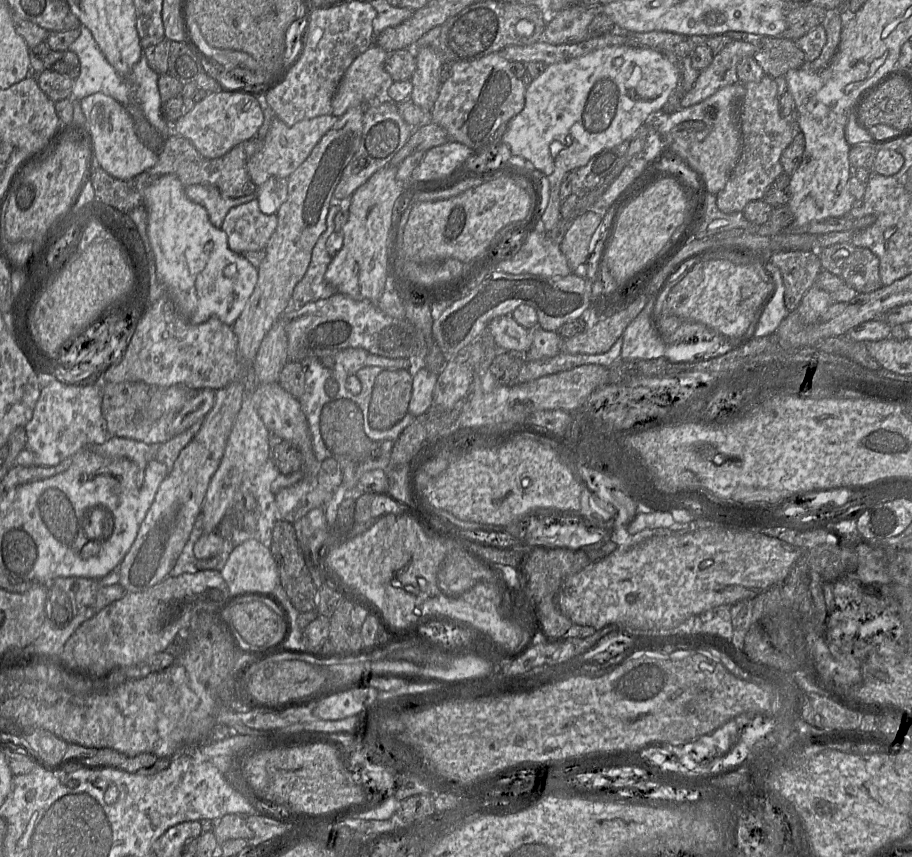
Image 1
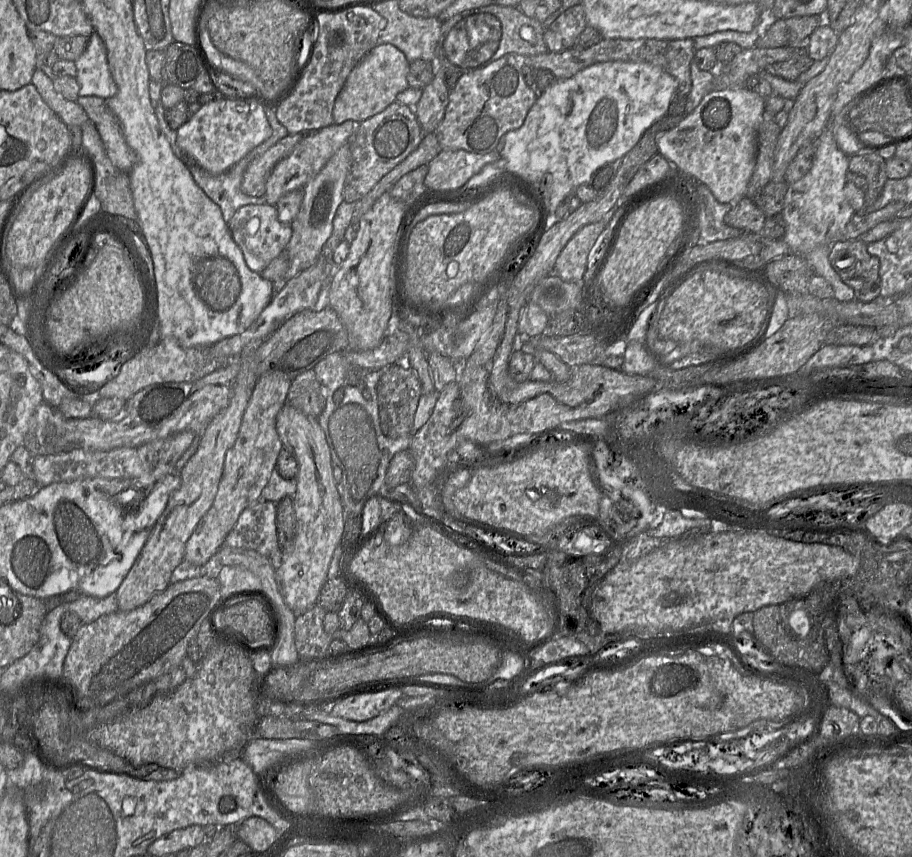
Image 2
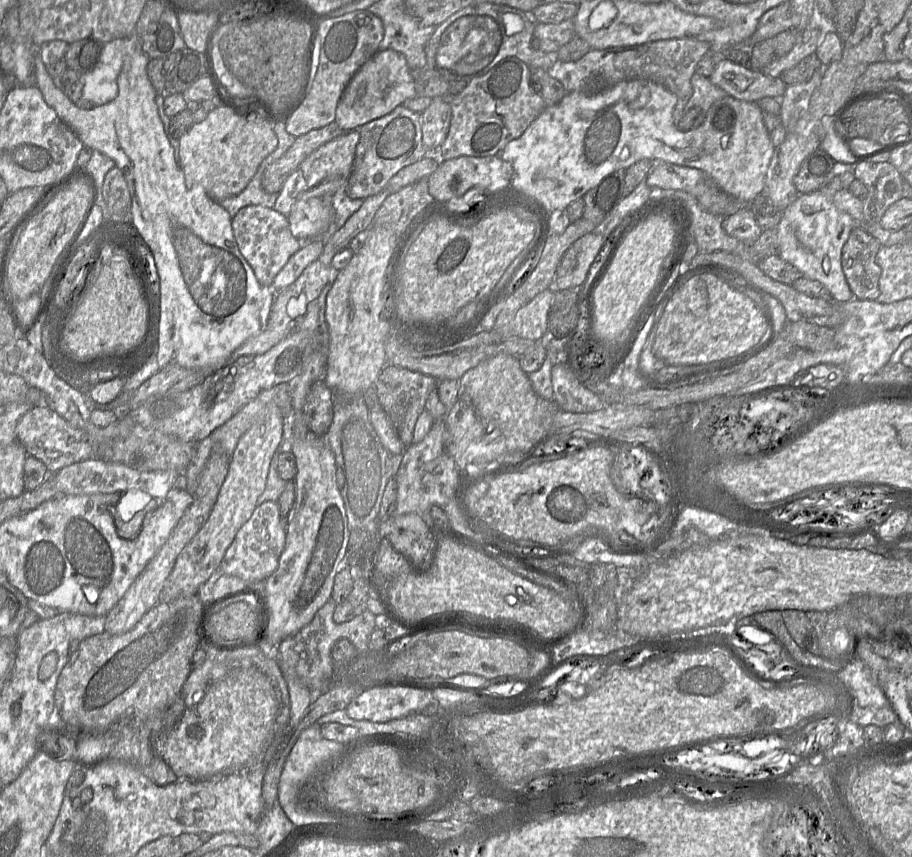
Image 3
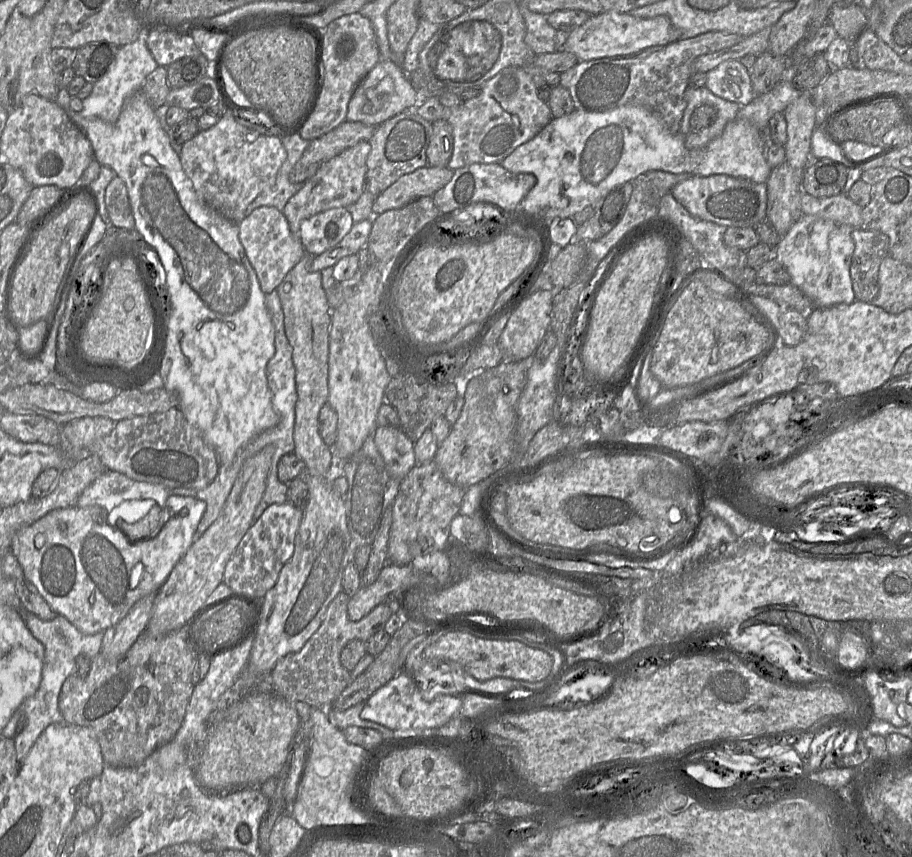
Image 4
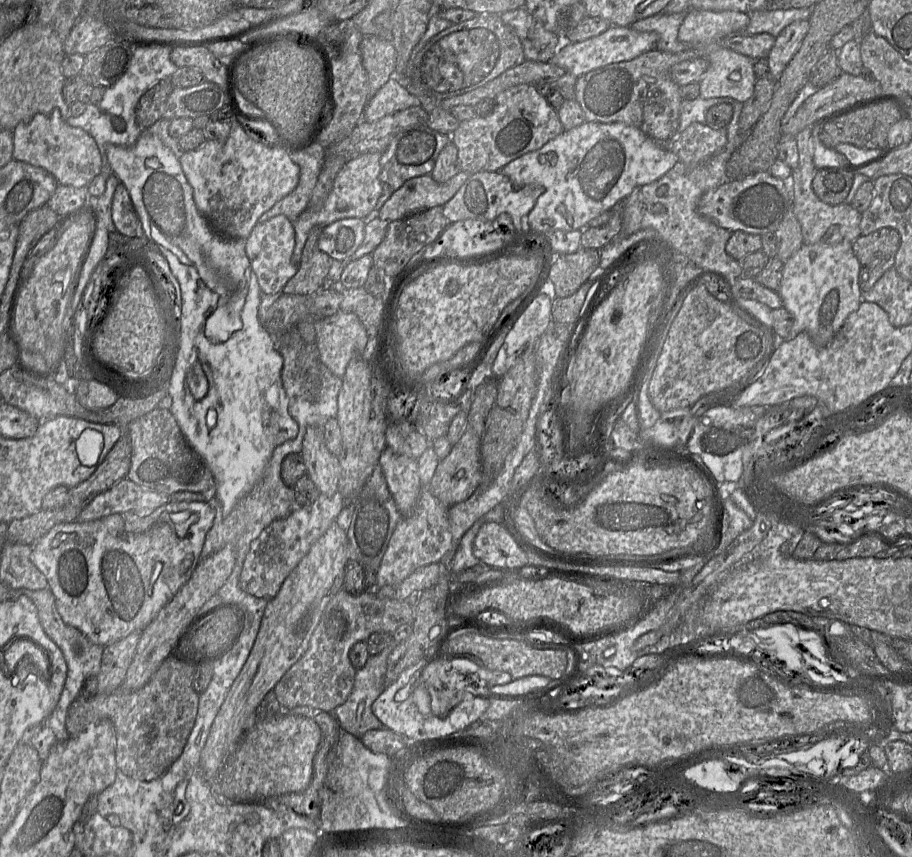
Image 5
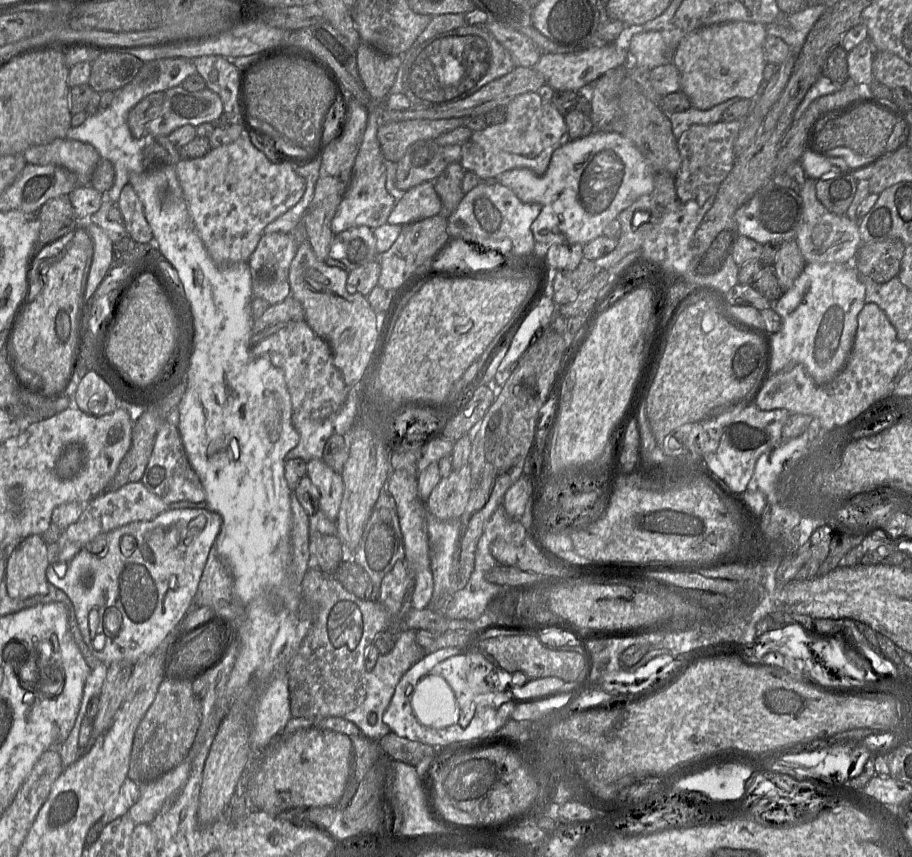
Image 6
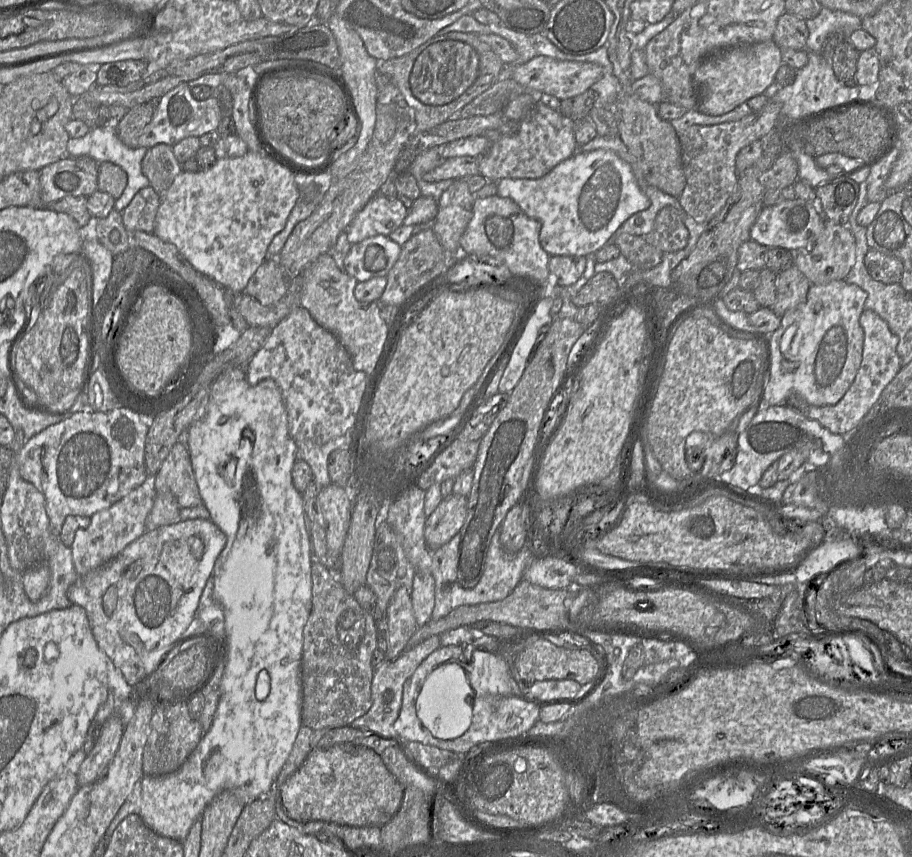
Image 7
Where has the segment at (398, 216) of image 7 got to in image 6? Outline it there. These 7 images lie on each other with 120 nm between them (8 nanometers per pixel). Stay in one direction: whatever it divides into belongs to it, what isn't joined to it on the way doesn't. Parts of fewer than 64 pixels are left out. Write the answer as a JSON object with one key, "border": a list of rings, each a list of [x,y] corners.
{"border":[[[368,109],[368,121],[361,146],[355,159],[349,185],[337,207],[331,222],[334,235],[357,226],[375,229],[388,223],[388,218],[396,205],[395,198],[386,188],[386,169],[384,156],[377,138],[380,116],[377,111]]]}

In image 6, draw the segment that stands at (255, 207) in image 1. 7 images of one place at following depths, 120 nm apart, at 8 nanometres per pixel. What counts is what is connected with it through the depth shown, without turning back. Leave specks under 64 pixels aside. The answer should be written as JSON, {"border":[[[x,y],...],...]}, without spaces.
{"border":[[[292,233],[263,234],[247,263],[254,275],[288,280],[298,245]]]}

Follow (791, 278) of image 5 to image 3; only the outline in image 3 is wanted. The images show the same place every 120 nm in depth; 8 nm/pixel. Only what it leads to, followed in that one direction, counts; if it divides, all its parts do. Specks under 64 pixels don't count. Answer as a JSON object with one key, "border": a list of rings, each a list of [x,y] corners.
{"border":[[[835,176],[825,187],[808,193],[799,194],[798,197],[783,211],[777,226],[778,255],[796,267],[803,276],[822,283],[831,293],[833,301],[844,303],[854,298],[841,265],[841,255],[852,228],[857,222],[847,213],[836,208],[833,195],[840,190],[840,176]]]}

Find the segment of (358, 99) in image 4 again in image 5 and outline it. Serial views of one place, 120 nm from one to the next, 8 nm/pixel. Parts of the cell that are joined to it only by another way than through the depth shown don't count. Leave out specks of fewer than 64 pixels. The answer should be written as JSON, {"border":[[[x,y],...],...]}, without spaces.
{"border":[[[392,77],[368,100],[361,121],[375,122],[414,105],[421,106],[418,98]]]}

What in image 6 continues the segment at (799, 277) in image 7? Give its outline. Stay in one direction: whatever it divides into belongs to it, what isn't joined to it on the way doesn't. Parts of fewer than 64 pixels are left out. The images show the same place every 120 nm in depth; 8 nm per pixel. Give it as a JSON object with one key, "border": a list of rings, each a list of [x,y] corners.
{"border":[[[790,239],[779,245],[774,269],[782,293],[787,292],[802,273],[806,261],[800,252],[796,239]]]}

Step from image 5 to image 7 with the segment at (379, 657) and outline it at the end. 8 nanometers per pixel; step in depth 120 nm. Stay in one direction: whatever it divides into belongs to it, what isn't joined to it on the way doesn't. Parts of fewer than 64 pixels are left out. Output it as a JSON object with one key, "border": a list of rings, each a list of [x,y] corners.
{"border":[[[434,635],[412,649],[406,649],[393,661],[384,661],[374,668],[371,683],[371,707],[362,716],[352,722],[352,726],[362,730],[368,730],[385,739],[399,739],[394,729],[394,723],[399,716],[402,703],[403,686],[406,680],[411,677],[417,667],[432,652],[441,647],[440,635]]]}

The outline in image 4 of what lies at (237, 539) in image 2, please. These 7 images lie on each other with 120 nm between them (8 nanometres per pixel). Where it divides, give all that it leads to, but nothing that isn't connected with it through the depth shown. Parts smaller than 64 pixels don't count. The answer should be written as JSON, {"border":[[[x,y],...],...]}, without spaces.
{"border":[[[289,502],[272,504],[266,508],[260,518],[247,530],[227,562],[223,582],[232,591],[263,598],[267,591],[275,586],[282,567],[293,555],[295,536],[303,513],[302,508]]]}

